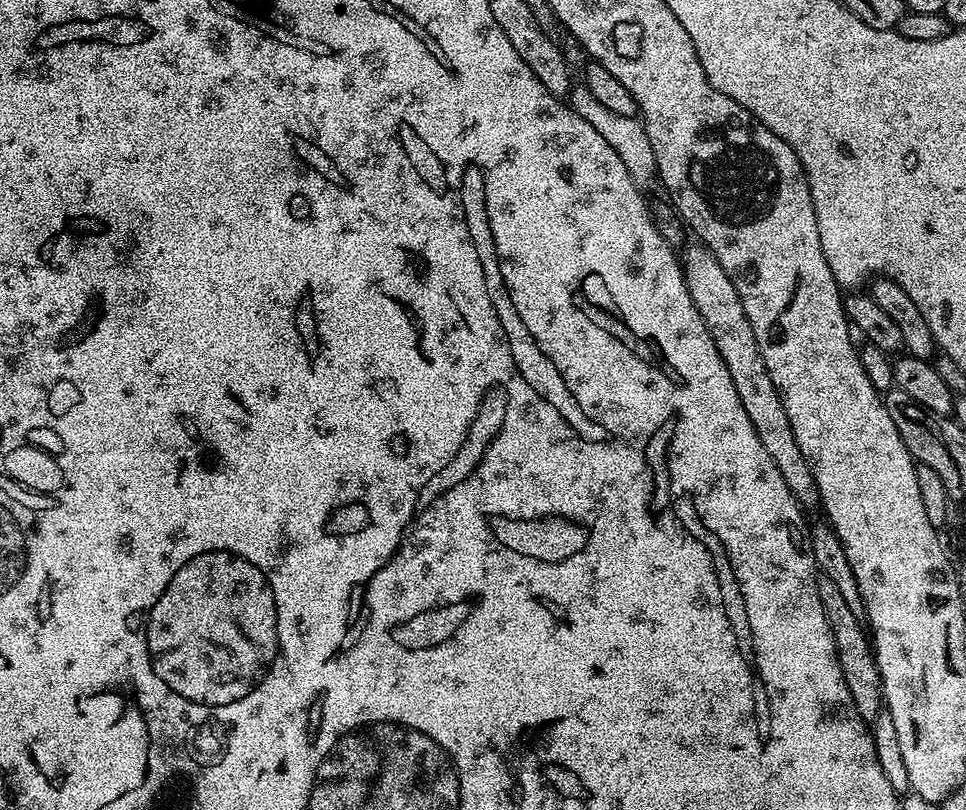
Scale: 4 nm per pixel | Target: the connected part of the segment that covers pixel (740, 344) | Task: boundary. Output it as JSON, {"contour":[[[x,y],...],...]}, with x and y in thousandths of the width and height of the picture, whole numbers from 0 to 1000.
{"contour":[[[713,300],[707,307],[708,316],[706,311],[708,347],[714,358],[714,368],[723,388],[727,388],[727,398],[731,398],[735,417],[739,417],[739,427],[743,427],[747,447],[752,447],[752,457],[756,457],[756,472],[760,472],[760,481],[764,481],[764,491],[768,491],[768,501],[772,501],[772,511],[776,521],[781,521],[781,531],[785,531],[785,542],[789,544],[793,560],[797,560],[801,575],[805,575],[810,595],[818,600],[818,610],[825,622],[833,628],[844,628],[849,621],[849,606],[830,556],[826,556],[826,541],[822,541],[818,516],[814,516],[814,501],[810,501],[810,491],[793,457],[793,447],[789,447],[789,437],[781,417],[781,402],[776,402],[776,393],[772,393],[768,368],[764,368],[764,358],[760,358],[756,338],[747,333],[747,323],[743,323],[728,300],[719,300]]]}

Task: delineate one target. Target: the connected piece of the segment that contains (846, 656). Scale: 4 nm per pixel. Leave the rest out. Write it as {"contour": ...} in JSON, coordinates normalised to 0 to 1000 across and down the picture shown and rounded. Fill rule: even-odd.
{"contour":[[[850,710],[845,717],[847,733],[851,743],[851,753],[857,764],[859,778],[863,783],[863,798],[867,807],[867,817],[872,822],[872,837],[876,837],[876,847],[880,852],[880,862],[884,862],[884,872],[892,888],[903,891],[916,878],[915,848],[900,781],[892,769],[891,762],[880,748],[876,748],[876,738],[867,730],[867,723],[859,719],[859,714]]]}

